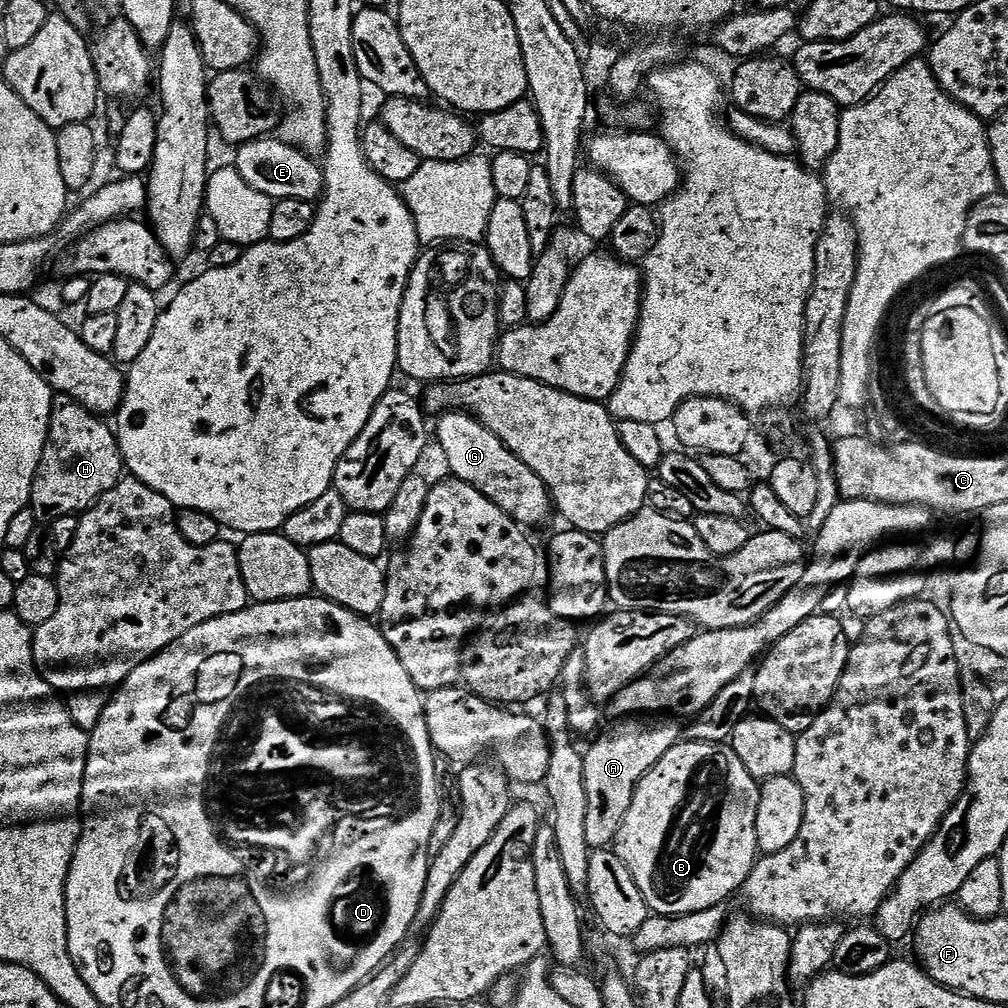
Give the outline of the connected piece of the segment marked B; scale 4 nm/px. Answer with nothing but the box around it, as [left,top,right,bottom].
[614,739,760,918]

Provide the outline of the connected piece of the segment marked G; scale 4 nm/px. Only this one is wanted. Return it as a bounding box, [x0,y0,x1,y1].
[434,410,553,526]

